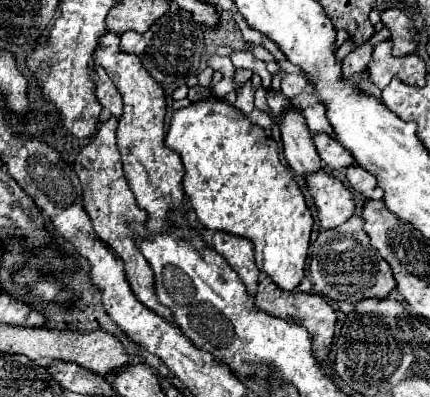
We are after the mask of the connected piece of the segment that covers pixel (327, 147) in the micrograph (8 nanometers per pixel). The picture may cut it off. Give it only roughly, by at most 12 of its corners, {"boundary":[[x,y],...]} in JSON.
{"boundary":[[316,134],[314,144],[328,168],[342,170],[354,158],[332,136]]}

